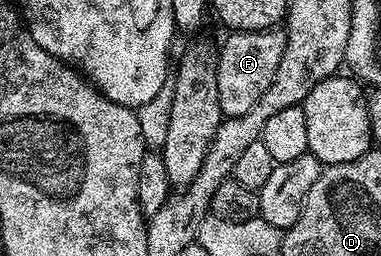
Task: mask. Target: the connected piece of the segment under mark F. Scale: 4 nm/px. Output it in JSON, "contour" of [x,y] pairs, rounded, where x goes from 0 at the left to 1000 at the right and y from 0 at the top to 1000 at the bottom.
{"contour":[[[738,113],[614,121],[593,141],[591,172],[564,215],[575,410],[583,453],[627,457],[701,363],[701,332],[711,332],[711,301],[722,301],[722,270],[732,270],[732,234],[743,223],[748,125]]]}

